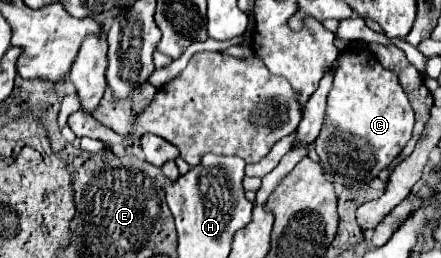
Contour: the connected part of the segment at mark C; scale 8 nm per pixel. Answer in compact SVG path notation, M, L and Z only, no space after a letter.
M356 48L346 50L338 60L334 84L328 94L326 122L322 126L320 136L316 138L316 152L320 156L326 174L336 184L346 188L368 186L402 152L402 148L412 136L412 126L414 126L414 112L408 102L408 96L400 88L398 76L392 70L382 68L382 64L374 60L370 50L356 50Z

